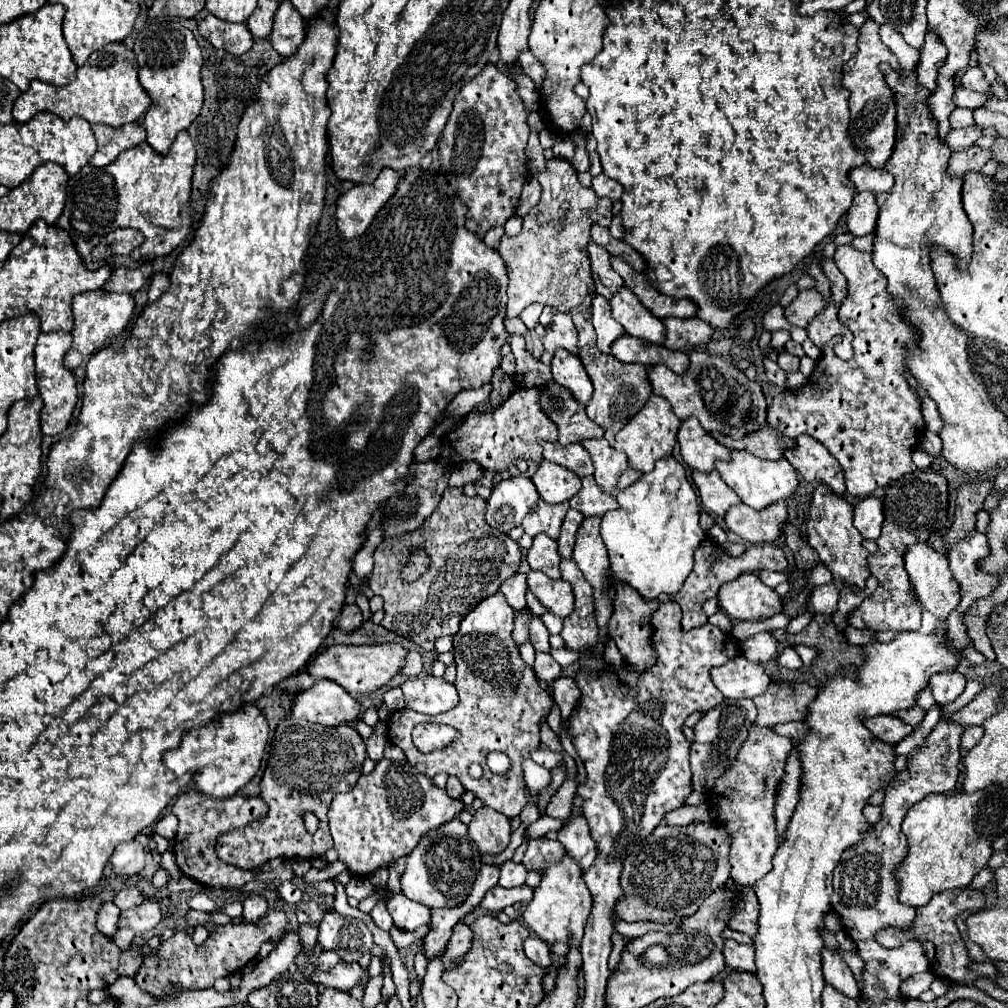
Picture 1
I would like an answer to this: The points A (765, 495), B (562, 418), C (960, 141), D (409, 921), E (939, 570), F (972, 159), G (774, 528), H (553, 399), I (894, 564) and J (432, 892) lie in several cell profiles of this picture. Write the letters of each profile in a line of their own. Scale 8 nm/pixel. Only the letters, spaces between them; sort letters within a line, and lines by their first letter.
A
B H
C
D
E
F
G
I
J

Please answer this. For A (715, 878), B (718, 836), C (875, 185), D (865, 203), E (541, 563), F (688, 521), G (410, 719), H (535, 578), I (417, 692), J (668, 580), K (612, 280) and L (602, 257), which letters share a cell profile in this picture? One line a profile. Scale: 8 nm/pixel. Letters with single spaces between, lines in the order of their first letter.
A B
C
D
E
F J
G
H
I
K L

